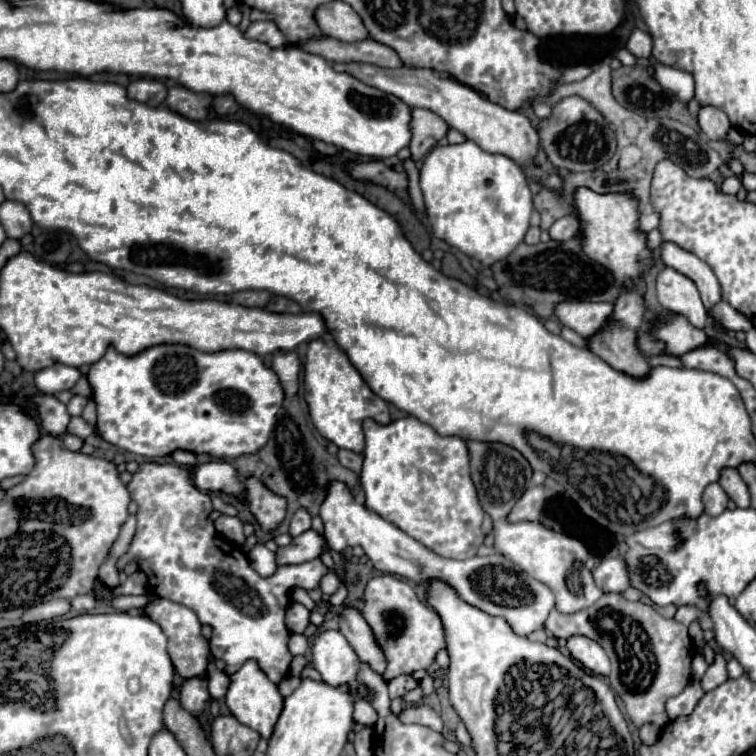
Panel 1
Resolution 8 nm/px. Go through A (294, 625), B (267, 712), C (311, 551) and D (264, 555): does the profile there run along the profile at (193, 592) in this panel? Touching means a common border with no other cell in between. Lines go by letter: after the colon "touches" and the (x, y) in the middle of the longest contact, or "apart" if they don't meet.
A: touches (284, 618)
B: touches (260, 669)
C: touches (299, 563)
D: touches (257, 571)

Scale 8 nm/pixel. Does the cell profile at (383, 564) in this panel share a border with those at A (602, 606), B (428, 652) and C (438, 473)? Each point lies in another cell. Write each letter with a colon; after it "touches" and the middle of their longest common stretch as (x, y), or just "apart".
A: touches (546, 618)
B: touches (397, 576)
C: touches (413, 537)

